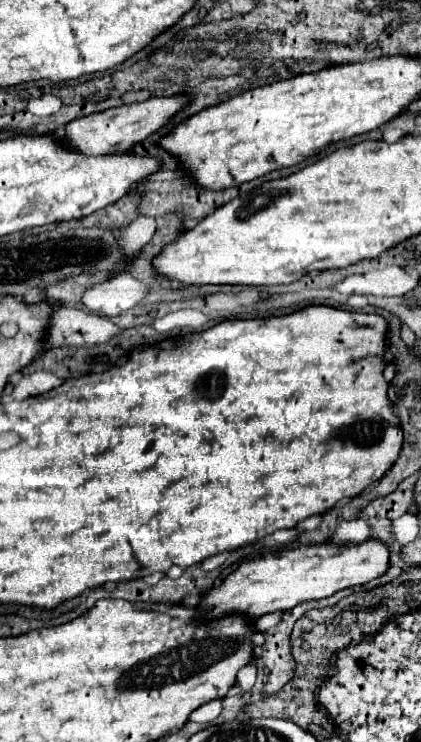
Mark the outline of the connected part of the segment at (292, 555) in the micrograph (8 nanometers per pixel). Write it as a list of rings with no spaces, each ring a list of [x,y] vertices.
[[[307,544],[285,550],[271,550],[251,562],[241,564],[229,574],[221,586],[211,588],[203,602],[207,616],[219,616],[223,612],[243,612],[249,618],[259,618],[275,610],[293,610],[297,604],[307,600],[321,600],[333,596],[339,590],[363,586],[389,568],[389,546],[369,544]]]

